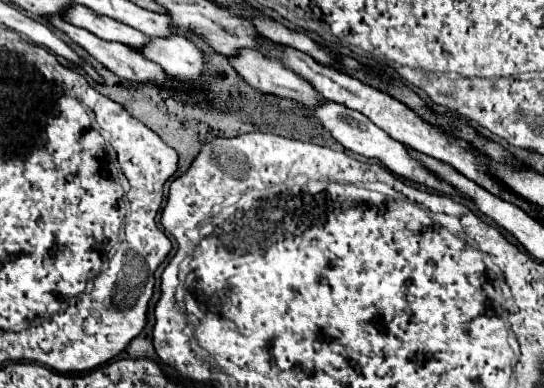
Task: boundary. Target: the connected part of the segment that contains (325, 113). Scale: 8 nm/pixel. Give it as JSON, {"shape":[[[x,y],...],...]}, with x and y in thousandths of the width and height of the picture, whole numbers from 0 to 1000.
{"shape":[[[597,258],[590,273],[575,278],[572,284],[575,299],[590,314],[594,330],[601,330],[612,356],[631,371],[638,387],[653,392],[653,397],[664,397],[664,402],[675,402],[675,407],[686,407],[686,412],[697,412],[708,433],[715,433],[722,448],[752,464],[752,469],[763,469],[763,474],[774,474],[774,479],[785,479],[792,490],[803,490],[803,495],[814,495],[822,505],[851,505],[844,500],[829,474],[822,469],[811,469],[811,459],[803,448],[796,448],[792,438],[785,438],[767,407],[756,407],[756,397],[748,392],[748,381],[737,371],[737,366],[726,366],[711,340],[697,335],[689,320],[675,314],[675,304],[667,304],[667,294],[653,289],[653,284],[638,284],[634,273],[627,268],[616,268],[616,263],[605,263]]]}

